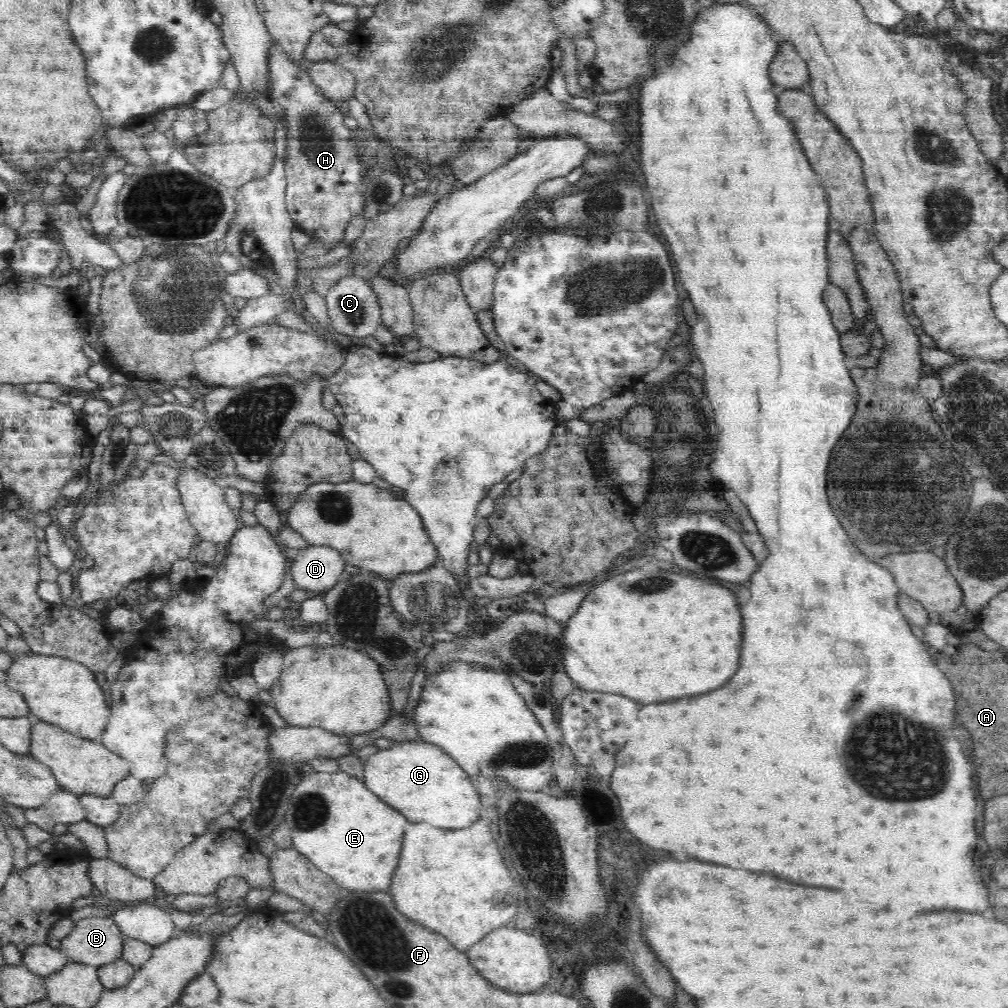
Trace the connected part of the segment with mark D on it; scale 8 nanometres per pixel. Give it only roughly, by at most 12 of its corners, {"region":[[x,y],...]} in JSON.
{"region":[[334,548],[291,555],[297,591],[326,592],[346,576]]}

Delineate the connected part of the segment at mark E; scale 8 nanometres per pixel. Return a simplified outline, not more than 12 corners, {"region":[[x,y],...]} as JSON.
{"region":[[344,771],[304,776],[284,821],[338,886],[390,888],[409,820]]}

